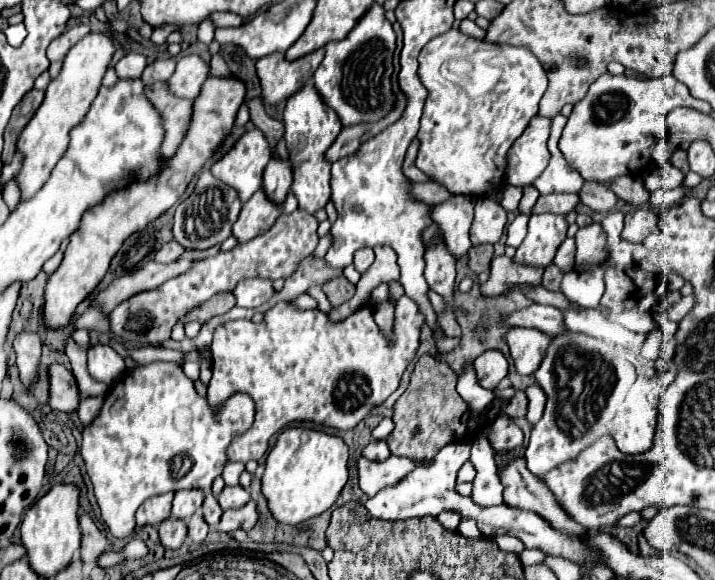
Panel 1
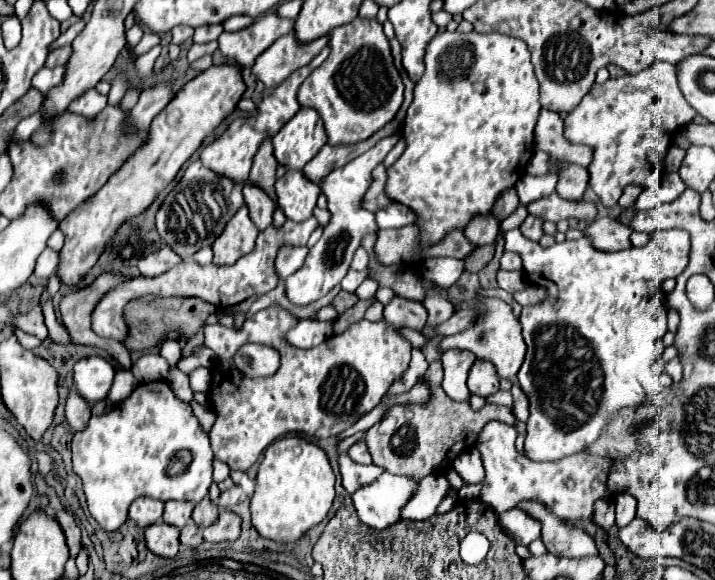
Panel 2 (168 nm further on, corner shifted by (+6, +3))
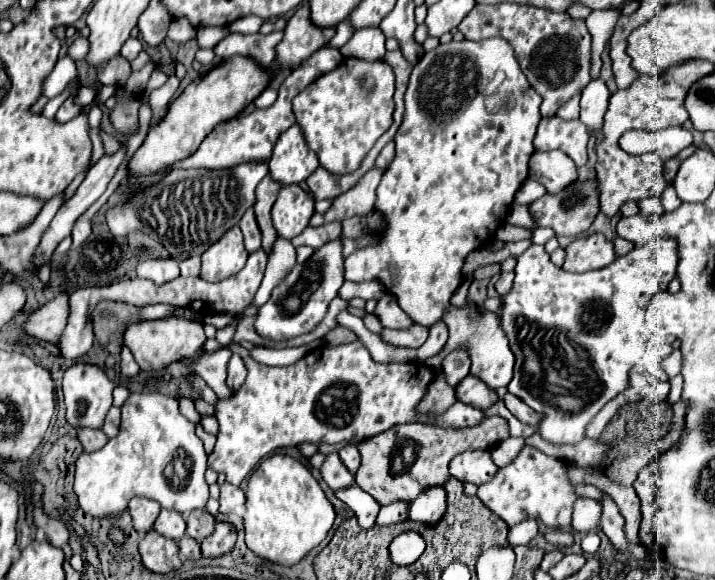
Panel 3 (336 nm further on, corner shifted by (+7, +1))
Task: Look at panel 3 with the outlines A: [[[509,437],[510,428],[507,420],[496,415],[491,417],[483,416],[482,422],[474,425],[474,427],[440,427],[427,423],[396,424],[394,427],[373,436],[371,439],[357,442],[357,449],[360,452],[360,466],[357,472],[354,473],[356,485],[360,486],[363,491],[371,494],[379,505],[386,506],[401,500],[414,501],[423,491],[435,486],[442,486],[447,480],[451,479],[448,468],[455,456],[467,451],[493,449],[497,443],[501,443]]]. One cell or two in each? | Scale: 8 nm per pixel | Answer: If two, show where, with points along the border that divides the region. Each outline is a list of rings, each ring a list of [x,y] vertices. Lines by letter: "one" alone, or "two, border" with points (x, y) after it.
A: one

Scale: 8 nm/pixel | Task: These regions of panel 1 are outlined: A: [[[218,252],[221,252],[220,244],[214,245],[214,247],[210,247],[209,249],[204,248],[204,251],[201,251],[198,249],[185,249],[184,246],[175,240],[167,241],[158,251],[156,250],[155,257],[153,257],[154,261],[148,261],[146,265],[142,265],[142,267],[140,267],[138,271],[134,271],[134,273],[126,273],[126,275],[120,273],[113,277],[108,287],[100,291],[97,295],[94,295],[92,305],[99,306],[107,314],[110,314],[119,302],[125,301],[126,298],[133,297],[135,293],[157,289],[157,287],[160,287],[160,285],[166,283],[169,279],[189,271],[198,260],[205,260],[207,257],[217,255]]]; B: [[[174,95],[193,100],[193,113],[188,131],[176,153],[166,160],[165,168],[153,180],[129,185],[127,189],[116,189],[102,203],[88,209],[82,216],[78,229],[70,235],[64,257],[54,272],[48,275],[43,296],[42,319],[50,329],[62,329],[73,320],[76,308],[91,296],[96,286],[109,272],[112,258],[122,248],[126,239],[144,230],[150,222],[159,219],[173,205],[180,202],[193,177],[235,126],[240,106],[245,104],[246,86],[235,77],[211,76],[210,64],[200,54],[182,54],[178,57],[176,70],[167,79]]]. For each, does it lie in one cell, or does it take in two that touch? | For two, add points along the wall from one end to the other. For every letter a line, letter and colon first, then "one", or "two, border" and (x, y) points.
A: two, border (185, 249), (171, 262), (154, 261)
B: two, border (211, 76), (204, 82), (195, 100)

